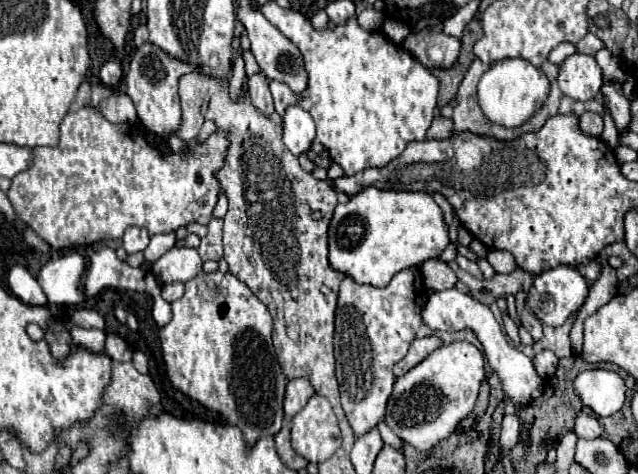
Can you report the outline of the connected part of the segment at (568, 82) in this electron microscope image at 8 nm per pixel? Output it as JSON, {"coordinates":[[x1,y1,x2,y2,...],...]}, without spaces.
{"coordinates":[[571,54,559,64,557,86,573,100,593,100,599,96,599,86,603,84,603,72,593,56]]}

